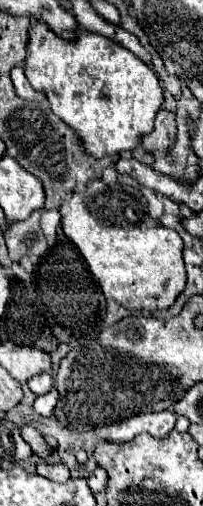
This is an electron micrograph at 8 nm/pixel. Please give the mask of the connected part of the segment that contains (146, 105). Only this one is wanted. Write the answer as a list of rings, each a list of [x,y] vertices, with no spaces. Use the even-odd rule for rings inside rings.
[[[37,22],[29,28],[29,46],[27,46],[27,60],[25,60],[25,76],[29,78],[35,90],[47,94],[51,112],[63,118],[63,122],[71,124],[71,128],[83,140],[83,146],[95,158],[103,158],[109,154],[119,154],[133,150],[139,146],[139,138],[151,132],[155,114],[163,104],[163,90],[155,76],[155,72],[139,60],[131,50],[125,46],[79,28],[75,32],[75,40],[65,40],[57,36],[45,22]]]

